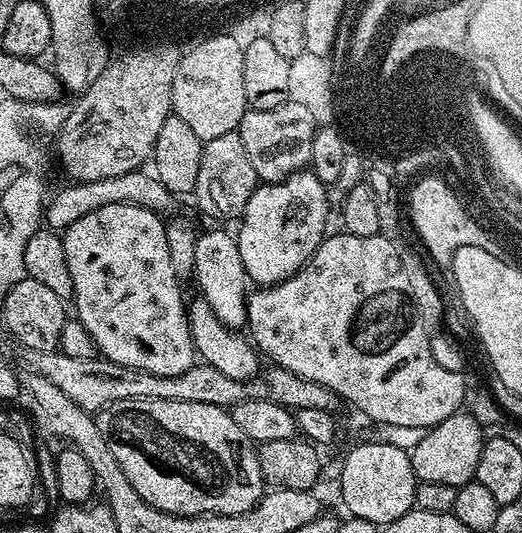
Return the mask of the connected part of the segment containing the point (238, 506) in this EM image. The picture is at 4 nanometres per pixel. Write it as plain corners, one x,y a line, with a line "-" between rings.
122,399
111,401
95,414
100,434
110,443
118,467
130,479
130,487
150,507
179,517
197,517
203,513
234,515
245,513
258,504
266,492
266,482
256,454
257,446
234,423
223,405
182,403
162,399

